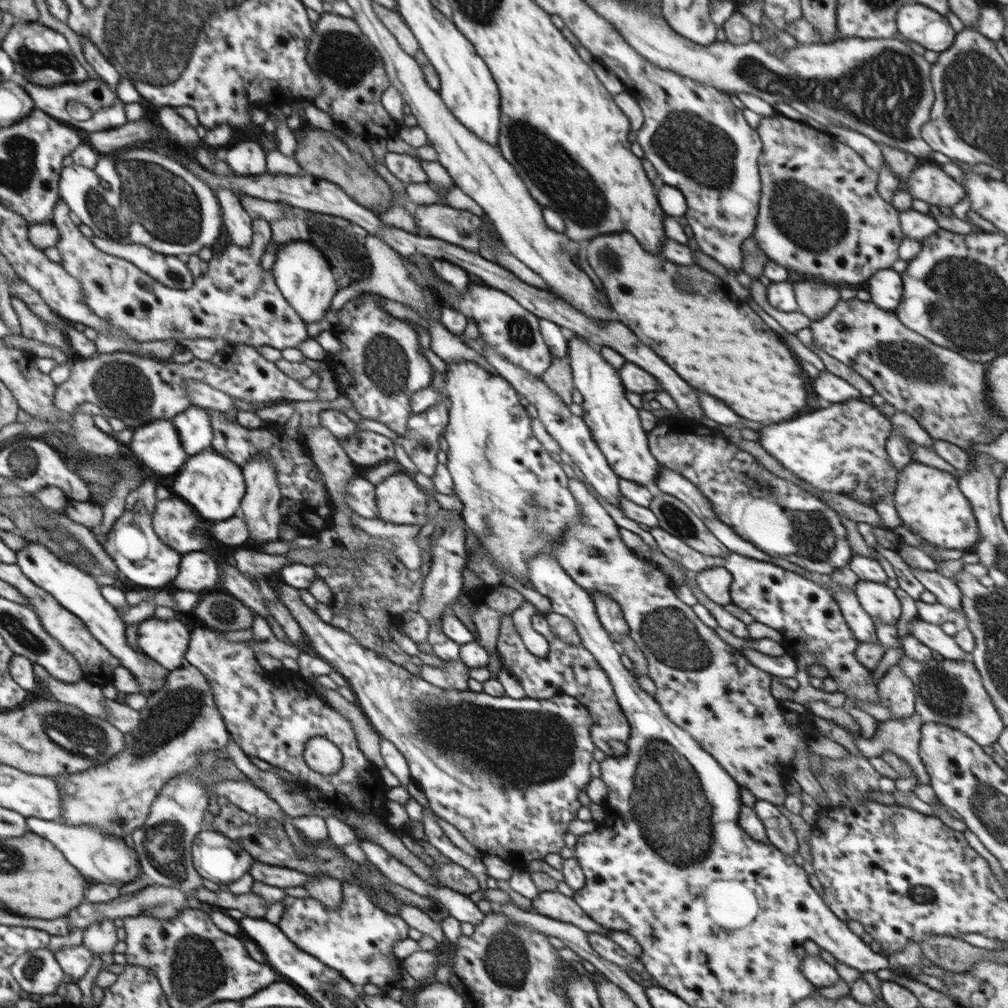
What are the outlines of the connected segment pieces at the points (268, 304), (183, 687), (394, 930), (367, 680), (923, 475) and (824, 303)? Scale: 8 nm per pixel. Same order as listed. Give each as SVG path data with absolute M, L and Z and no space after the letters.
M59 198L53 210L53 224L61 236L55 244L62 254L60 264L80 281L86 306L106 320L112 330L126 332L138 343L220 337L228 343L270 346L280 351L298 348L310 338L306 324L277 287L272 271L261 267L262 255L272 239L268 221L253 219L254 237L250 246L228 245L225 251L216 253L207 271L194 279L192 288L176 289L154 280L128 260L96 248L68 214L70 207Z
M190 663L169 671L167 683L160 690L157 690L154 694L147 698L146 706L139 710L139 713L142 720L139 722L138 730L132 734L131 738L128 734L123 735L124 748L119 753L116 753L106 764L104 764L104 766L88 768L88 770L78 772L78 774L61 774L53 777L54 781L60 785L60 789L62 789L62 818L58 822L64 822L64 824L68 824L70 826L90 825L101 829L102 832L107 832L112 836L117 836L118 838L123 839L123 836L132 834L136 829L140 828L142 824L147 822L148 816L150 816L150 808L158 796L160 796L160 790L164 788L164 785L168 784L168 780L172 780L175 776L184 773L196 772L197 760L202 753L205 753L206 751L224 751L228 741L231 739L231 734L226 728L222 715L216 708L214 695L211 687L209 686L209 682L206 680L206 677Z
M349 878L348 880L342 882L341 889L343 892L343 902L341 902L341 906L339 906L339 908L327 908L327 906L324 906L319 900L316 900L312 897L304 899L286 895L282 899L282 903L286 905L286 910L284 911L284 914L280 919L280 923L277 925L278 928L280 928L280 931L283 934L286 934L286 937L288 937L298 948L300 948L300 950L303 950L304 952L315 956L318 960L320 960L320 962L323 962L324 965L329 966L334 970L337 970L345 978L345 980L348 980L348 982L351 982L356 986L364 986L365 984L375 984L376 986L381 988L381 986L391 985L397 980L400 983L399 976L396 973L394 973L390 962L392 962L392 960L396 960L397 962L399 962L400 968L401 960L394 956L394 953L392 953L392 947L394 946L395 942L398 942L399 940L404 940L404 938L408 938L408 924L406 924L406 922L404 922L404 920L400 918L399 914L396 915L388 913L385 910L380 909L379 906L374 905L372 903L372 891L368 891L370 890L370 888L368 886L361 886L360 884L356 884L353 878Z
M281 583L276 586L276 594L278 594L282 602L291 610L293 618L299 622L300 628L302 628L311 646L311 652L324 659L328 664L331 664L334 671L344 676L350 683L349 687L356 696L356 704L364 712L369 723L382 739L389 740L392 744L395 744L396 748L405 756L411 772L412 781L425 794L428 799L428 806L430 806L429 808L434 815L454 825L464 835L464 838L480 853L494 855L506 863L522 865L532 860L544 861L548 854L559 854L561 852L565 846L564 834L569 832L568 827L570 822L577 819L577 813L582 807L578 800L578 795L584 788L586 790L586 786L591 781L590 762L592 762L592 754L596 750L596 745L591 739L591 730L594 727L592 717L589 716L588 709L579 700L568 695L556 695L555 697L542 700L528 697L516 699L507 697L506 695L503 697L493 697L484 691L474 692L470 689L453 691L438 688L422 677L411 674L402 665L394 664L382 653L364 648L351 634L332 626L330 623L328 624L322 621L300 599L298 589Z
M913 460L899 471L893 497L903 525L918 538L942 550L965 552L972 551L979 541L980 531L970 501L960 490L958 479L953 474Z
M812 280L792 283L799 312L812 321L828 316L841 300L840 291L834 284L822 284Z

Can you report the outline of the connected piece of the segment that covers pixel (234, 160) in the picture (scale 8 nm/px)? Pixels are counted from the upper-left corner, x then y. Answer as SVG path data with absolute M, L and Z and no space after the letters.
M244 140L227 150L226 162L238 175L261 175L267 172L267 150L259 141Z

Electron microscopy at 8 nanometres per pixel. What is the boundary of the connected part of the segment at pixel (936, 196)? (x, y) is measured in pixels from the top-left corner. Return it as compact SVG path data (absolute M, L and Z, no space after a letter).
M931 163L918 164L903 186L913 198L938 207L952 208L967 196L965 188L942 171L942 166Z

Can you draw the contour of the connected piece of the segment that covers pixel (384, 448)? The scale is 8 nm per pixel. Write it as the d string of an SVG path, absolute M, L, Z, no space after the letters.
M358 430L350 438L339 438L344 453L354 463L362 466L376 466L395 458L393 440L370 430Z

